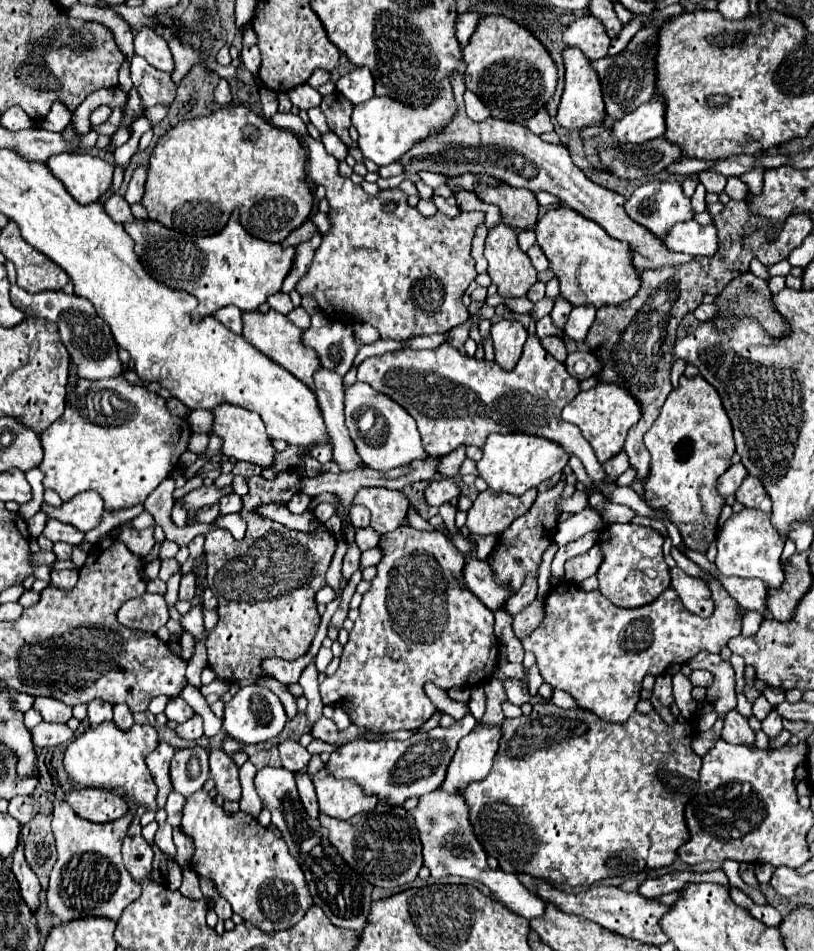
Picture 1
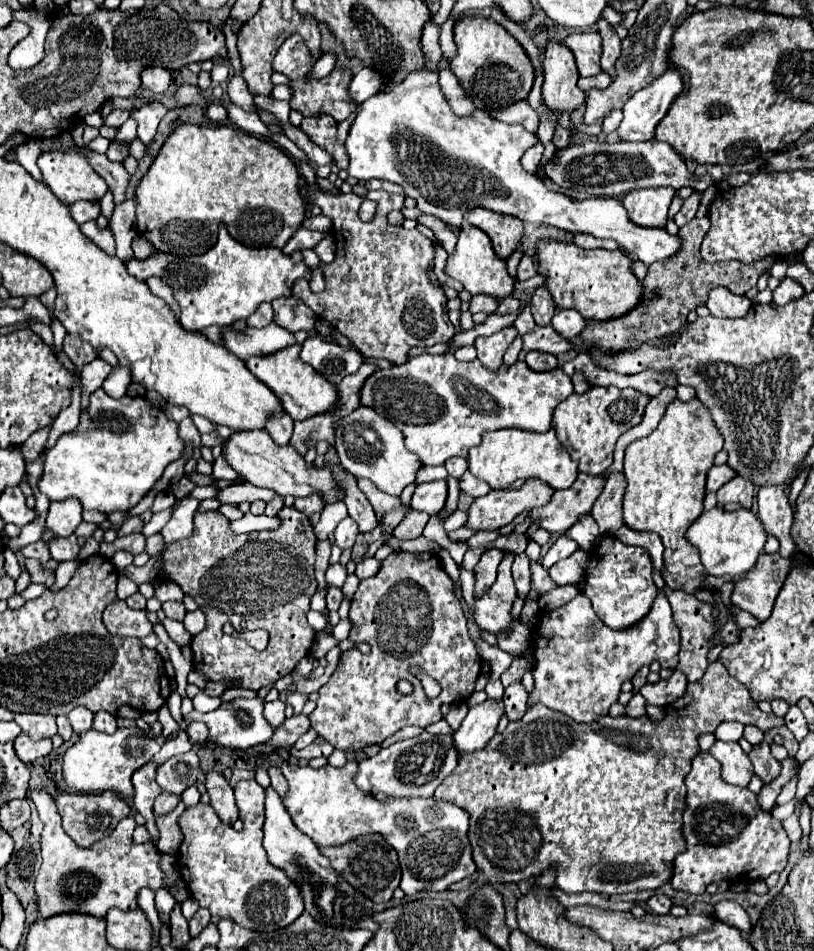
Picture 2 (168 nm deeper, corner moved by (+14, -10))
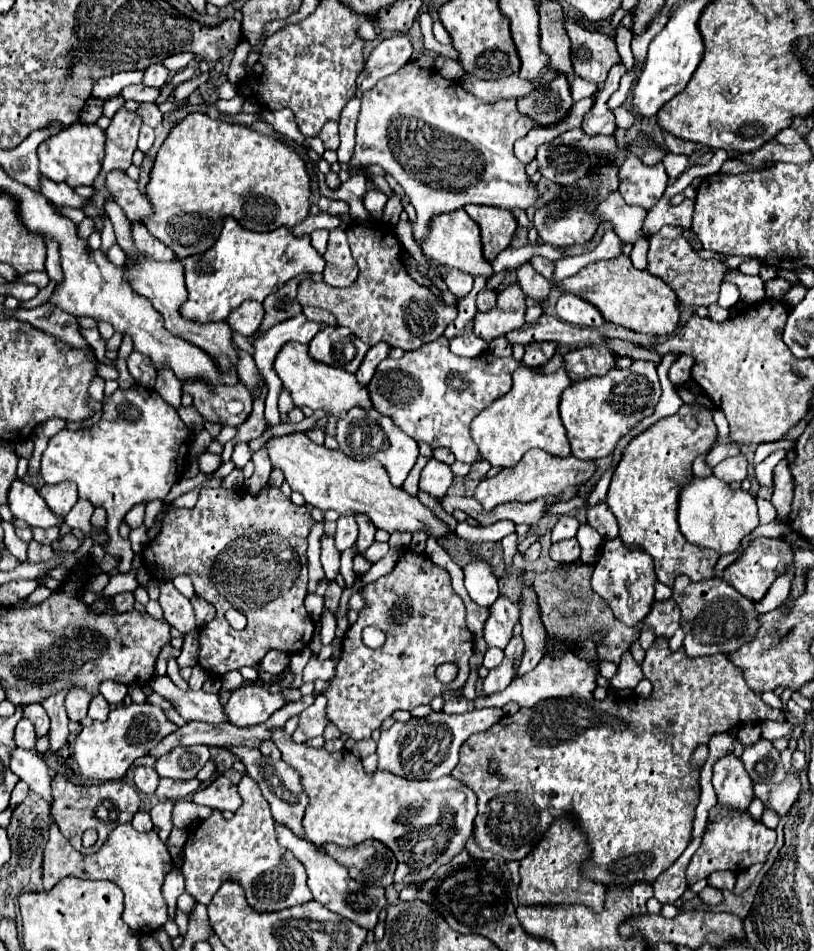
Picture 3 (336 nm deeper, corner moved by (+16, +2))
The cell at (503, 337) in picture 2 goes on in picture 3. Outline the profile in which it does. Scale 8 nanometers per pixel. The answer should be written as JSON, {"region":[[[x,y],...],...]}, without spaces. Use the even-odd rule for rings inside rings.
{"region":[[[518,284],[502,290],[498,294],[498,304],[490,312],[478,312],[474,318],[474,334],[486,340],[488,344],[516,328],[524,326],[524,298],[526,294]]]}

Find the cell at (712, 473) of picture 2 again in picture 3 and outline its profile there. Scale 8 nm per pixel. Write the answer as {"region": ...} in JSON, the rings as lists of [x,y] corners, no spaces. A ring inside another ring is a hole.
{"region":[[[720,442],[720,444],[716,444],[710,452],[708,452],[708,456],[706,456],[706,464],[710,466],[710,468],[714,468],[718,462],[722,462],[722,460],[726,460],[726,458],[730,458],[730,456],[736,456],[740,450],[738,450],[738,446],[736,444],[732,444],[732,442]]]}

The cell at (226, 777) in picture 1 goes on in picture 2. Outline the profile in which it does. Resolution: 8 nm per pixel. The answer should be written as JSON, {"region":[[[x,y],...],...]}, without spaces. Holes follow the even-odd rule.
{"region":[[[220,772],[206,774],[206,792],[210,796],[210,806],[216,810],[224,824],[234,824],[238,820],[238,806],[234,800],[234,790]]]}

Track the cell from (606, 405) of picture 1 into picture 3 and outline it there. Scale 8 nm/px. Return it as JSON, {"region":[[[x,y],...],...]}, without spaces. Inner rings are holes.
{"region":[[[634,362],[632,368],[626,370],[610,370],[608,374],[600,378],[588,378],[588,380],[578,380],[572,382],[560,398],[560,418],[566,428],[572,454],[580,460],[598,460],[604,456],[610,456],[612,450],[616,448],[616,442],[620,436],[624,436],[636,422],[642,418],[650,416],[660,400],[660,382],[656,374],[656,364],[654,362]]]}

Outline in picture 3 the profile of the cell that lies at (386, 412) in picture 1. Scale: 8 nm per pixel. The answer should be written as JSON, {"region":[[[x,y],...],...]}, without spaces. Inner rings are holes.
{"region":[[[352,408],[344,418],[340,418],[336,424],[336,440],[346,456],[352,456],[356,460],[368,460],[368,458],[378,460],[388,472],[392,486],[402,486],[402,482],[406,480],[408,472],[412,470],[418,458],[416,440],[408,436],[402,428],[398,428],[390,416],[384,414],[380,416],[380,412],[376,412],[374,408],[370,410]]]}

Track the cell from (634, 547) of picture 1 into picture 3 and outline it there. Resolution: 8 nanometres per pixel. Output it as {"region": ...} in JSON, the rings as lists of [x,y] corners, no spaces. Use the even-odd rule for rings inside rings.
{"region":[[[612,538],[602,544],[602,552],[594,564],[590,584],[592,590],[602,600],[606,600],[620,622],[626,626],[636,626],[650,612],[654,602],[654,582],[656,574],[652,556],[648,556],[648,552],[642,552],[642,548],[628,548],[620,538]]]}

